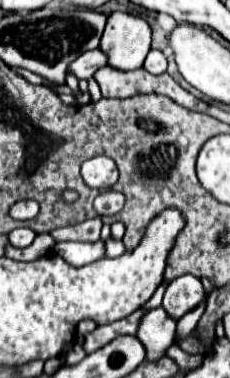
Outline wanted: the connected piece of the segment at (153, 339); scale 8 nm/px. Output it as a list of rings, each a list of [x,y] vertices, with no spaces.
[[[158,306],[150,310],[138,328],[138,340],[146,348],[146,360],[158,360],[164,356],[166,348],[174,344],[174,332],[176,332],[178,320],[174,320],[164,306]]]

